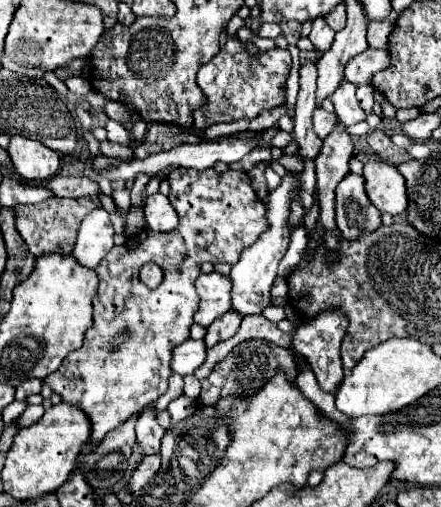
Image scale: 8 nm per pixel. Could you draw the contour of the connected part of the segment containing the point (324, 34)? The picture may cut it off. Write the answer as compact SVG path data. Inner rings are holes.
M314 19L314 27L312 27L312 33L308 37L322 53L326 53L334 41L334 31L332 27L328 27L326 19Z

